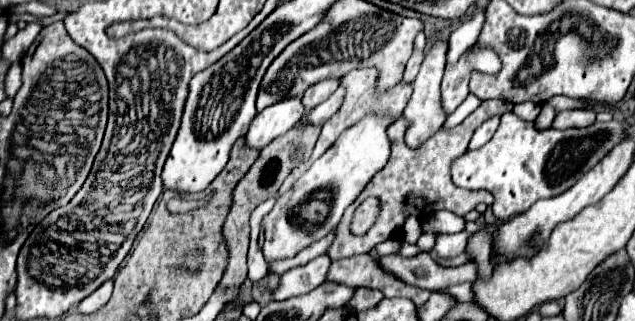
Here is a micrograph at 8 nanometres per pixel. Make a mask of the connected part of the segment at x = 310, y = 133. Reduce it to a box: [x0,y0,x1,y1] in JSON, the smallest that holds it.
[217,126,321,290]

